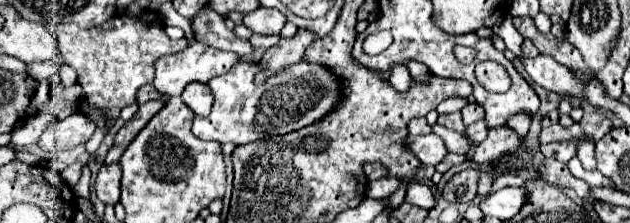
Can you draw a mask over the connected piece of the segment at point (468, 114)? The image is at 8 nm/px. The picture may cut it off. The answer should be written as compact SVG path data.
M467 103L467 105L461 109L461 113L463 113L463 123L465 123L465 125L471 125L471 123L483 119L483 107L477 105L477 103Z

